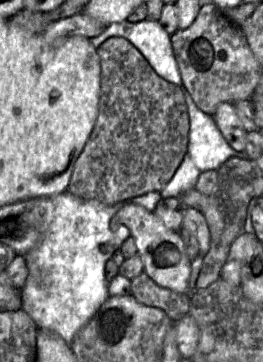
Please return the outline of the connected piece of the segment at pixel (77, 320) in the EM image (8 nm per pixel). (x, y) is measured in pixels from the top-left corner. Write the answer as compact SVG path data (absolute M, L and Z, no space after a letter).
M68 191L39 198L45 220L41 241L23 257L28 268L24 300L35 324L59 335L68 344L109 297L104 267L113 252L130 236L122 223L112 224L118 211L128 204L137 204L153 212L161 191L152 191L126 199L115 205L84 200Z

